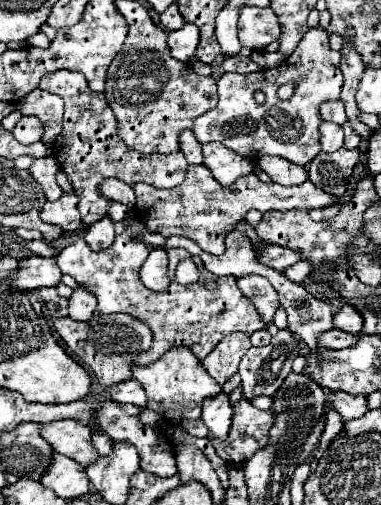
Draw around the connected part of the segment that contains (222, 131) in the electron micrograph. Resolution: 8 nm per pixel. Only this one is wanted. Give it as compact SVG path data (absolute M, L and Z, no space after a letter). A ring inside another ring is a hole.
M310 27L296 51L282 65L248 74L224 73L218 79L216 109L200 115L194 123L196 139L200 143L218 141L252 161L258 161L262 155L276 155L306 165L320 153L320 105L330 99L340 99L340 57L340 51L328 47L328 31L322 27ZM284 83L294 85L294 95L288 101L276 97L276 89ZM256 91L266 95L264 105L256 103Z

